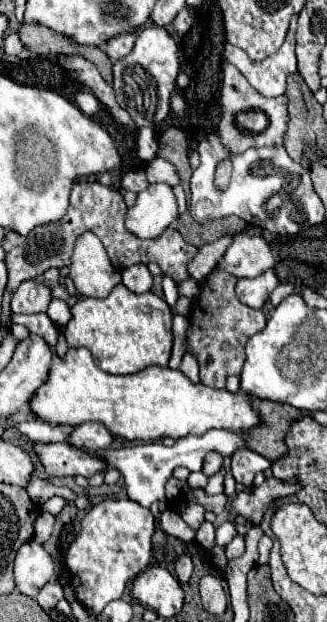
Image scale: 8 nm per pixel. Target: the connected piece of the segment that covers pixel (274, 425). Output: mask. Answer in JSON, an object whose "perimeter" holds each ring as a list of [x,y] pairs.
{"perimeter":[[[252,399],[252,407],[260,413],[260,425],[256,429],[248,429],[248,447],[262,457],[276,461],[286,455],[284,435],[288,431],[288,425],[302,417],[302,411],[298,411],[292,405],[282,405],[276,401],[266,399]]]}

